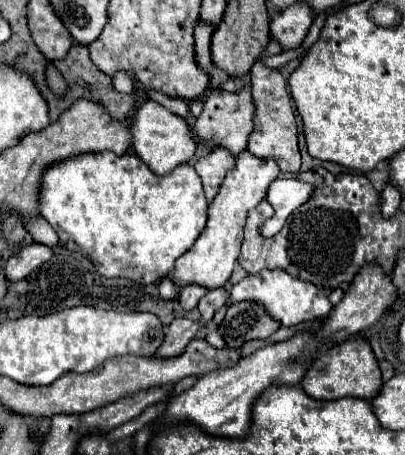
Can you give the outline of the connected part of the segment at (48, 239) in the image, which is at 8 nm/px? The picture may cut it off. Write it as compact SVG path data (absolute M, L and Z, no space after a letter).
M31 217L29 223L27 223L27 231L29 235L37 241L37 243L45 243L47 247L57 247L61 245L57 233L53 231L53 227L43 219L43 217Z

